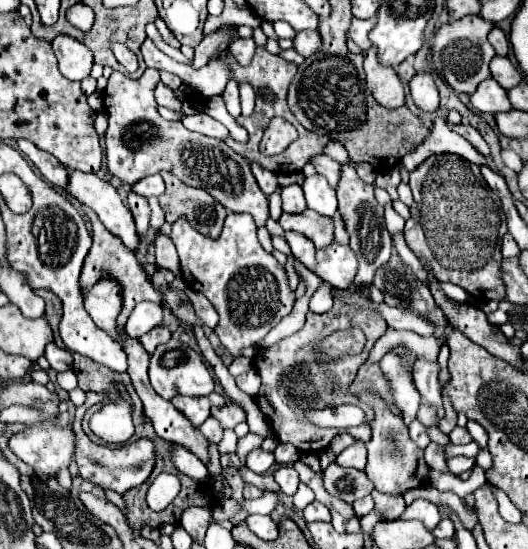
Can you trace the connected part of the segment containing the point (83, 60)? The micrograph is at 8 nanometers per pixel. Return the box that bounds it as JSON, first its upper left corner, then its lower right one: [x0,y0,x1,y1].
[51,35,93,81]

